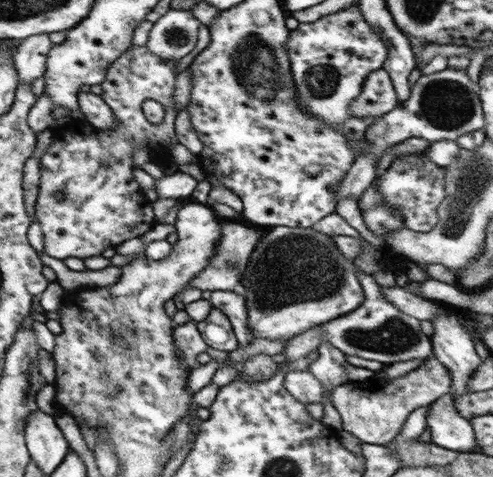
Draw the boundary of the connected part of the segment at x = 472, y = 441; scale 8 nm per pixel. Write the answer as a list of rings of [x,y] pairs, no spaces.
[[[446,394],[430,404],[426,424],[431,430],[431,441],[451,451],[475,452],[476,437],[469,420],[458,415],[452,394]]]

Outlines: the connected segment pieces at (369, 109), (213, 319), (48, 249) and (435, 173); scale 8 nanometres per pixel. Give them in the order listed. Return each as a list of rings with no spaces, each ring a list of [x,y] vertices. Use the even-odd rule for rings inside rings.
[[[378,69],[366,75],[361,94],[349,102],[349,112],[354,118],[381,117],[399,103],[390,75]]]
[[[213,308],[204,320],[198,321],[197,328],[209,348],[228,353],[238,349],[230,319],[219,308]]]
[[[146,45],[129,47],[109,67],[105,79],[99,84],[103,92],[100,96],[112,109],[115,122],[114,129],[104,131],[90,124],[85,118],[73,118],[62,125],[52,128],[53,143],[40,156],[39,198],[35,204],[35,218],[40,223],[43,234],[44,255],[64,260],[64,258],[90,258],[100,256],[107,248],[115,248],[125,240],[136,238],[147,233],[156,224],[152,204],[154,197],[144,194],[139,182],[132,173],[133,152],[142,147],[146,149],[151,160],[158,166],[174,163],[168,146],[178,142],[175,135],[174,120],[180,110],[173,101],[175,87],[176,62],[164,60],[151,52]],[[146,100],[156,100],[165,109],[165,116],[160,124],[150,123],[142,112],[142,104]],[[56,192],[62,192],[66,200],[58,202],[54,198]]]
[[[413,155],[396,157],[385,173],[377,180],[383,201],[393,211],[403,214],[403,225],[416,232],[430,232],[437,226],[437,208],[445,199],[445,184],[448,182],[444,167],[430,160],[414,158]]]

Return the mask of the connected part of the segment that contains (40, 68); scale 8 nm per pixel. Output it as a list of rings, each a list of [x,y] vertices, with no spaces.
[[[35,34],[20,41],[17,51],[12,54],[17,77],[19,83],[33,82],[45,73],[47,54],[53,43],[48,34]]]

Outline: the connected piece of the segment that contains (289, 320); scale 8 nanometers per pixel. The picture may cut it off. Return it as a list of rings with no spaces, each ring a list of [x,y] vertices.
[[[273,227],[268,229],[268,233],[262,237],[253,253],[250,255],[247,261],[247,266],[243,272],[243,279],[241,279],[240,287],[241,293],[245,298],[245,305],[247,310],[247,323],[254,333],[256,339],[267,339],[267,340],[284,340],[288,341],[290,338],[297,336],[298,334],[308,331],[310,328],[314,328],[323,323],[330,322],[332,319],[337,319],[340,316],[344,316],[353,310],[356,310],[364,302],[365,294],[363,288],[361,287],[358,277],[354,270],[354,259],[344,256],[340,249],[334,244],[330,234],[322,234],[321,232],[316,232],[312,227],[308,228],[290,228],[290,227]]]

